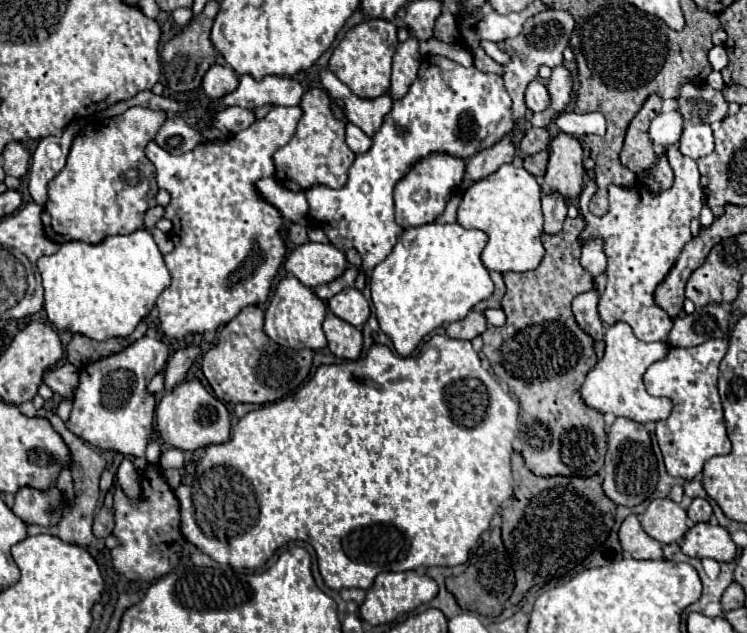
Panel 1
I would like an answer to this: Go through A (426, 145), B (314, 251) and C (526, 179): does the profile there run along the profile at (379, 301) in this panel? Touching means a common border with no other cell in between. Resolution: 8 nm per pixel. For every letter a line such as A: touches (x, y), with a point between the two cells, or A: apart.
A: touches (388, 254)
B: apart
C: touches (483, 247)

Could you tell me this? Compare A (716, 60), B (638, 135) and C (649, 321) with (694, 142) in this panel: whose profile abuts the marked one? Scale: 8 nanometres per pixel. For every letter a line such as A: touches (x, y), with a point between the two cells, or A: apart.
A: apart
B: apart
C: touches (684, 154)

